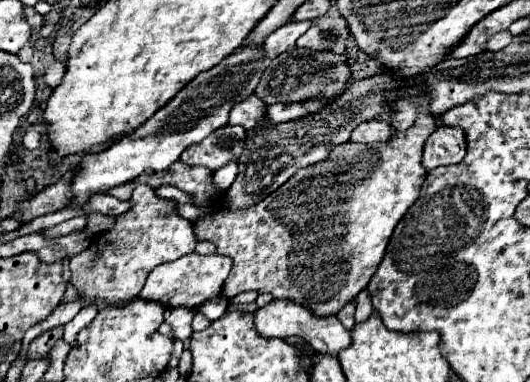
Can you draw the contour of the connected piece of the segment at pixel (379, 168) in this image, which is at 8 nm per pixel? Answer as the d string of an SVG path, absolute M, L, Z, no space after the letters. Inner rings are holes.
M405 87L405 91L399 95L397 105L392 109L390 123L395 127L395 137L389 143L341 143L329 153L325 161L301 169L299 173L295 173L295 177L291 177L291 181L287 181L287 185L281 185L275 193L271 193L257 205L243 211L219 211L215 217L195 223L195 235L199 241L215 243L219 255L227 255L233 259L233 269L223 285L223 295L227 299L253 289L259 293L271 293L275 299L287 299L303 305L317 317L331 317L337 315L367 287L385 255L395 225L419 197L421 185L427 175L421 163L423 145L427 137L437 129L419 87ZM333 223L335 231L327 231Z

